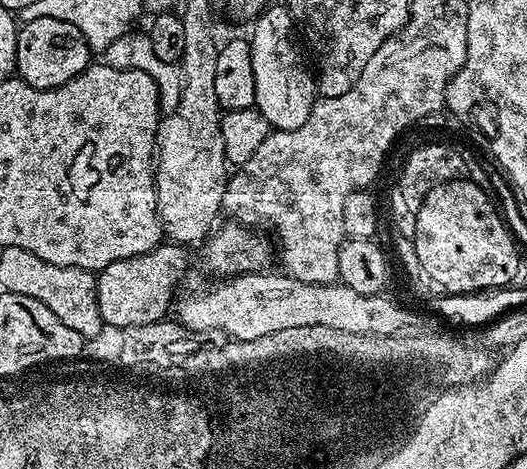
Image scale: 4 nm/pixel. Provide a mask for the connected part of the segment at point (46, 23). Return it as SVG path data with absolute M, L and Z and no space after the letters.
M39 17L35 21L21 23L17 32L16 74L35 89L55 89L71 81L90 66L91 52L83 33L67 21L55 21L55 17Z

